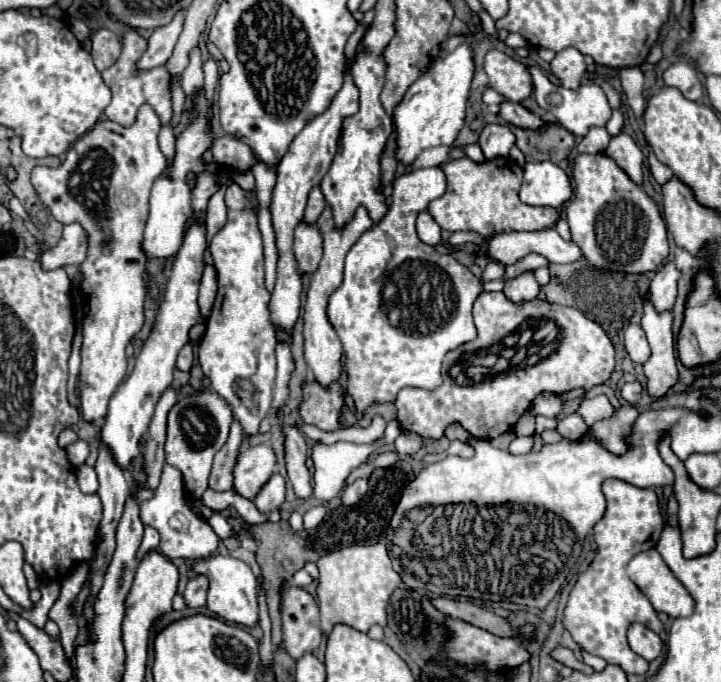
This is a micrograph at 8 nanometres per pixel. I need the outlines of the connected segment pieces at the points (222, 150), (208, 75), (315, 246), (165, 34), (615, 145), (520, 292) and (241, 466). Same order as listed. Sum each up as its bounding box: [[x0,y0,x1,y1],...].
[[212,135,256,169],[204,57,218,105],[294,223,322,273],[136,11,184,71],[606,133,644,185],[504,273,540,303],[234,445,276,499]]

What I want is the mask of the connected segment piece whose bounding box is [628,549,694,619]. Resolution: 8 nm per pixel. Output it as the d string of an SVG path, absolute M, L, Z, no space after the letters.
M656 549L638 553L628 563L628 577L650 599L656 611L662 611L672 619L686 617L694 611L692 595L674 577L670 567L666 567L662 555Z

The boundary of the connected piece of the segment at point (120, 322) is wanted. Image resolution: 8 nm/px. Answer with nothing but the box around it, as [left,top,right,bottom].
[32,105,166,421]

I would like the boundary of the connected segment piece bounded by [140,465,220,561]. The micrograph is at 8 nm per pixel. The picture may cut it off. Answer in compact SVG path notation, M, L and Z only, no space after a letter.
M172 465L164 467L162 483L158 485L154 497L150 501L142 503L140 519L144 525L152 525L154 529L160 531L160 551L170 559L176 559L176 557L194 559L194 561L208 559L208 557L212 557L212 553L216 551L218 541L220 541L218 535L208 525L208 521L204 521L202 517L198 517L190 511L190 503L184 493L184 485L182 485L182 475Z

